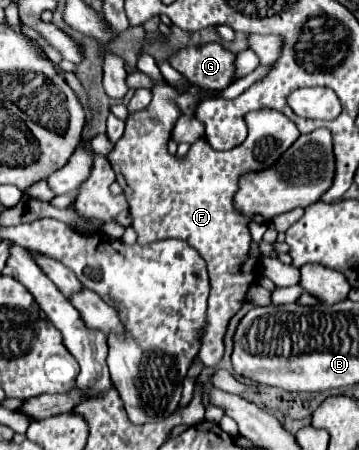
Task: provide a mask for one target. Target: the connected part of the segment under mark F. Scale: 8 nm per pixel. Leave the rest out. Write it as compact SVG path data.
M141 54L137 58L137 70L155 80L153 100L145 110L135 112L127 118L125 134L115 144L113 152L109 154L109 162L115 170L117 184L123 188L123 192L127 196L129 212L133 216L131 226L137 230L137 236L139 236L137 242L149 244L149 242L157 242L157 240L165 240L165 238L181 238L181 240L187 240L201 254L201 258L207 262L209 280L211 280L211 296L209 296L209 310L207 310L207 328L203 332L203 344L201 344L199 358L203 360L205 366L215 368L221 362L223 352L225 352L223 338L227 332L227 324L243 308L243 304L247 302L245 300L247 290L259 278L259 272L255 272L259 260L251 258L251 252L249 252L251 250L251 234L249 234L251 218L239 214L233 208L233 196L239 190L239 178L249 172L261 172L261 170L271 168L283 156L283 152L299 138L299 130L281 112L271 112L271 110L251 112L245 116L247 126L249 126L249 136L241 146L227 150L227 152L215 152L205 140L199 140L199 142L191 144L191 150L183 158L171 156L167 145L171 138L172 128L181 115L181 111L174 102L179 94L175 88L167 86L167 82L161 78L161 72L159 72L153 56Z

